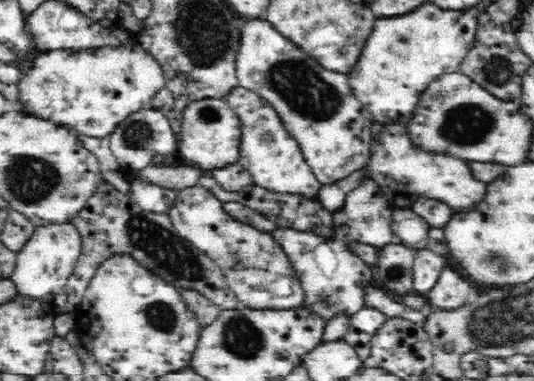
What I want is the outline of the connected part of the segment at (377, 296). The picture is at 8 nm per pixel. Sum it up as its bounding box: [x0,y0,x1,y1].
[366,286,440,324]

